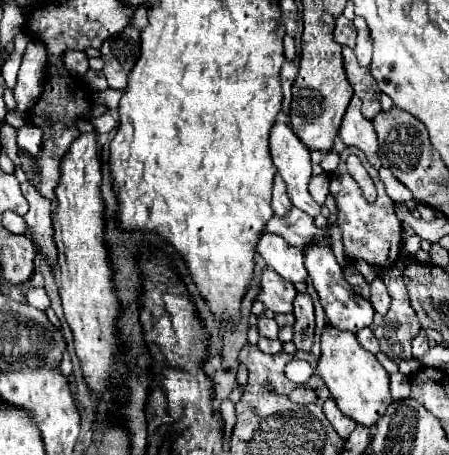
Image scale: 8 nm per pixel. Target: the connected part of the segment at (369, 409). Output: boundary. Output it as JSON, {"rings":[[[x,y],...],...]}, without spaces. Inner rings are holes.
{"rings":[[[327,326],[321,336],[321,360],[317,366],[317,374],[325,380],[331,390],[331,398],[337,402],[339,410],[361,426],[375,426],[381,414],[385,414],[389,402],[393,400],[389,394],[389,374],[377,362],[377,358],[357,344],[355,334],[339,332]]]}

